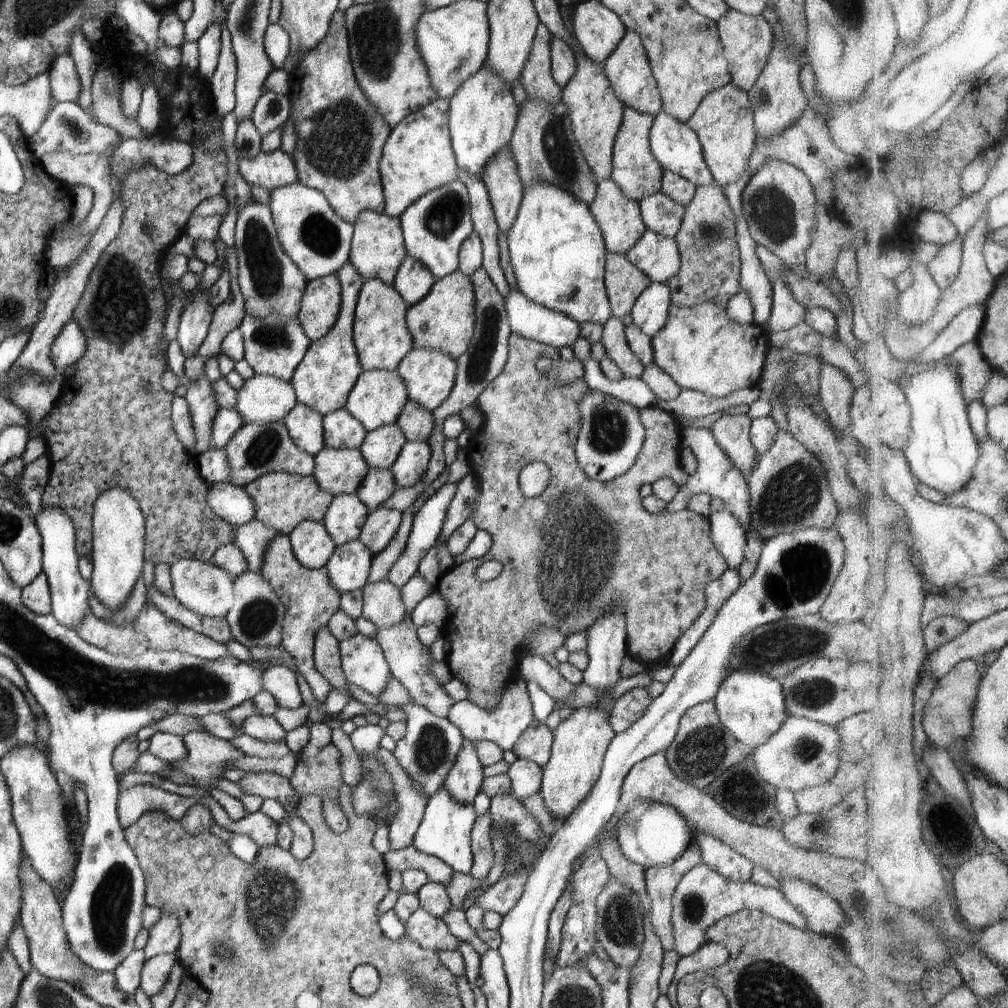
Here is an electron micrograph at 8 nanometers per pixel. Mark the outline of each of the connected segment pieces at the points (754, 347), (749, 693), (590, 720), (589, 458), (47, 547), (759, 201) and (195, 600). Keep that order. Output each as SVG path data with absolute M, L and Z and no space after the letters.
M702 303L693 307L672 304L667 325L651 338L654 364L665 372L681 389L694 389L711 397L724 398L743 388L754 388L759 383L764 359L771 344L766 329L752 322L738 324L725 315L725 305Z
M739 670L728 674L712 702L725 730L748 750L759 747L768 740L788 716L780 680L758 671Z
M592 705L573 709L570 716L554 729L551 755L542 769L540 792L543 803L558 823L577 807L599 779L606 749L614 737L609 714Z
M590 389L580 399L581 427L574 446L582 470L594 480L606 483L624 476L637 461L645 439L638 407L617 396Z
M43 507L39 513L31 517L41 536L42 570L50 587L51 615L60 624L75 630L82 617L90 611L88 597L92 592L89 581L84 580L79 573L74 525L70 517L58 507Z
M771 158L763 162L758 173L745 180L749 181L745 181L746 186L742 191L742 208L752 238L780 258L788 269L796 270L796 266L804 266L806 249L811 241L809 232L814 224L815 196L809 178L797 166Z
M180 559L171 566L173 596L189 611L201 617L225 618L234 602L233 580L227 572L196 559Z

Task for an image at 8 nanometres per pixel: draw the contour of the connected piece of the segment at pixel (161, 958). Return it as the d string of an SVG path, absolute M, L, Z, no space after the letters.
M177 953L158 955L147 958L143 964L139 987L148 995L152 996L162 990L166 984L168 973L177 961Z

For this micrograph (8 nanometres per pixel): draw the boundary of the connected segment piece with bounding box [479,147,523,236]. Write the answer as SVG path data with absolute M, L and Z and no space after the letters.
M509 147L500 149L486 162L479 180L485 184L498 228L507 236L523 195L523 184Z

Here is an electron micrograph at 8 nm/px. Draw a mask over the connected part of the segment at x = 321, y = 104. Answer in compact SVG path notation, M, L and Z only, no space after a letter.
M337 10L334 13L329 26L328 34L322 39L322 42L320 42L316 48L313 48L310 52L308 52L308 54L303 58L303 61L295 69L289 71L289 85L289 91L286 95L291 104L291 116L295 120L298 133L297 147L292 154L298 175L297 180L300 181L302 185L321 192L330 203L332 210L334 210L334 212L342 220L345 220L351 225L356 222L358 215L362 211L371 210L377 213L384 213L385 198L380 180L379 160L384 143L387 142L388 135L392 129L384 122L380 112L378 112L376 108L369 103L367 96L361 91L361 88L355 81L355 74L349 57L349 40L345 27L345 11Z

